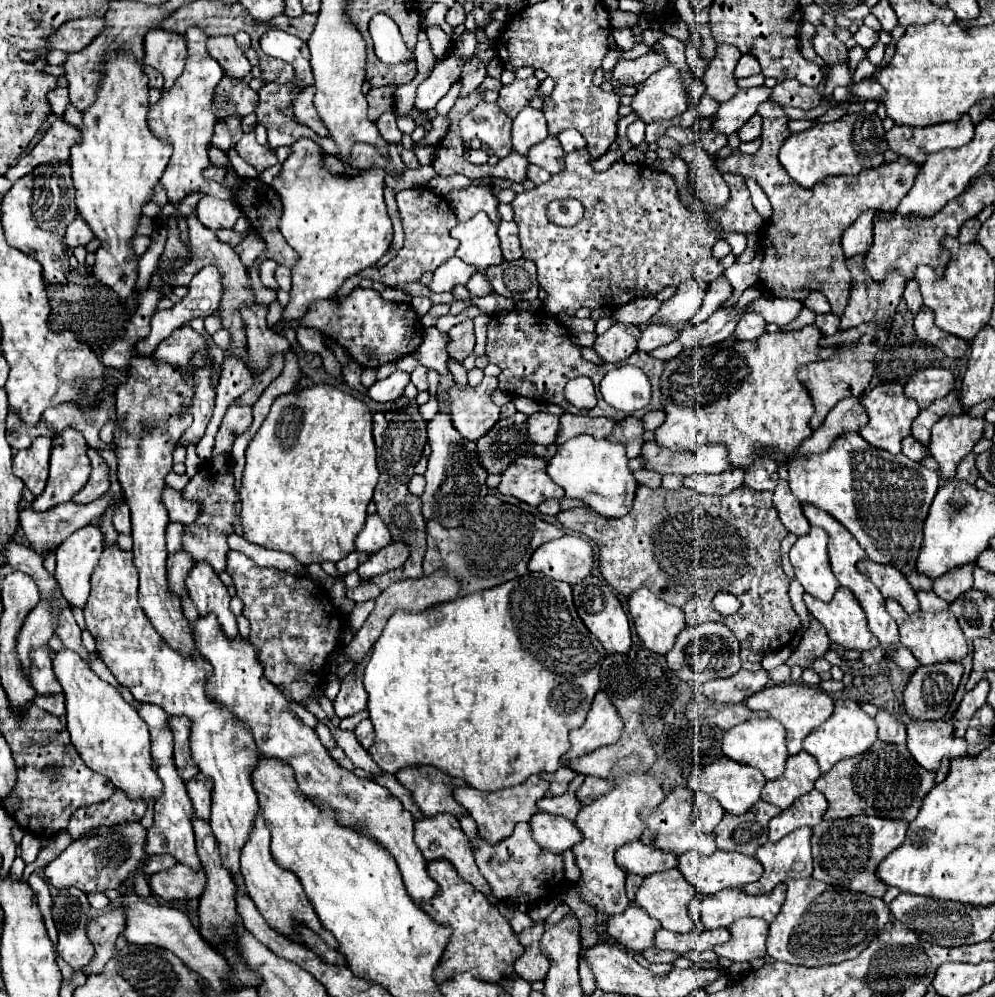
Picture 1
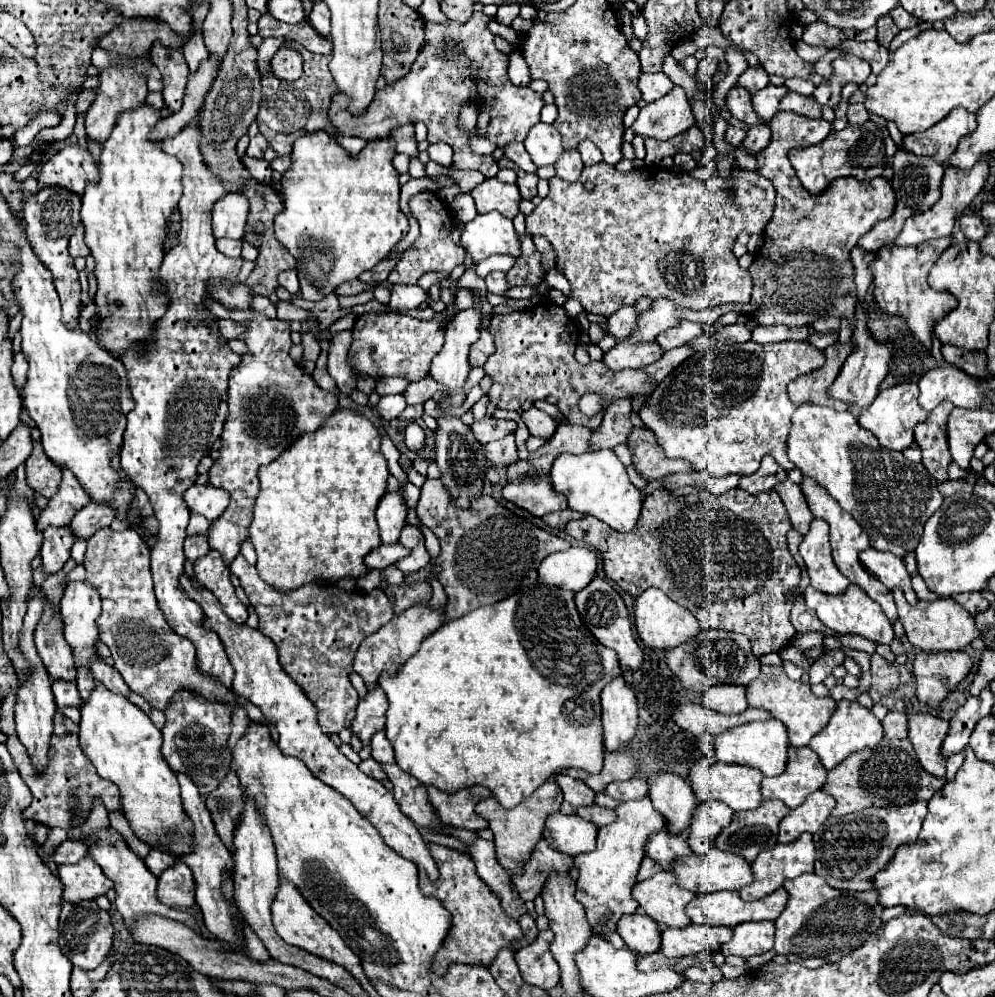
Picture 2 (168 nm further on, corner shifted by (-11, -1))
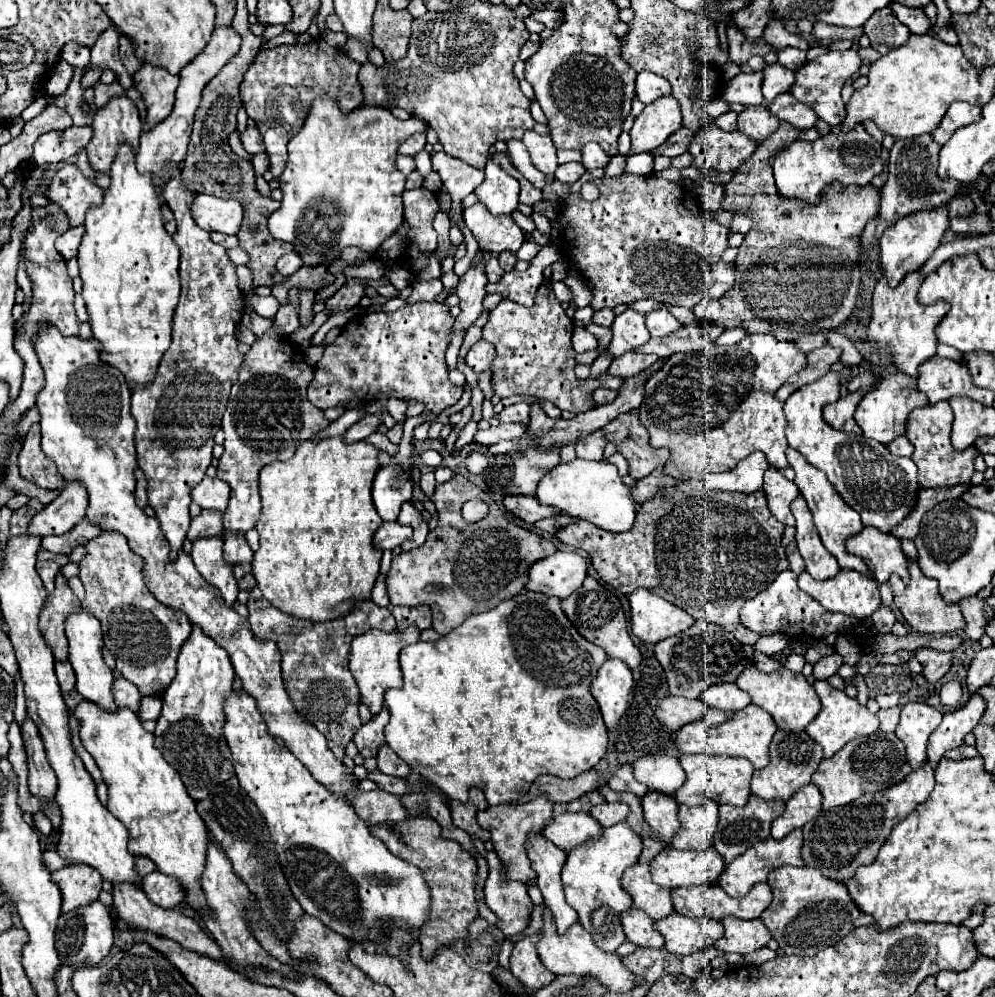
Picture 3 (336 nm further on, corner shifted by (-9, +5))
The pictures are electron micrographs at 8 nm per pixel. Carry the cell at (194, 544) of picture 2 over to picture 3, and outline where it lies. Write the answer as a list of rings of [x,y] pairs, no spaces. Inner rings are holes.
[[[205,509],[205,511],[201,511],[201,515],[191,519],[187,539],[195,541],[199,537],[213,537],[213,535],[221,535],[221,533],[223,533],[223,513]]]

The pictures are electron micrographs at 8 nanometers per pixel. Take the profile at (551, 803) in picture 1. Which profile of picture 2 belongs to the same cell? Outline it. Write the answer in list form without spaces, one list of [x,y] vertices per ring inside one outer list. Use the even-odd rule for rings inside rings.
[[[583,805],[583,807],[577,809],[577,815],[583,817],[585,821],[595,823],[597,827],[601,827],[601,825],[609,825],[609,823],[615,821],[613,811],[611,811],[611,809],[605,809],[605,807],[599,807],[599,805],[587,805],[587,807]]]

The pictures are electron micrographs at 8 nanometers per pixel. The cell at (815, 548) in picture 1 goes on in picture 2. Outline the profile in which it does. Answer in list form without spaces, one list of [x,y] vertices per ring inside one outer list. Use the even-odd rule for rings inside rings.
[[[821,519],[811,521],[809,533],[803,537],[803,543],[799,545],[799,553],[807,565],[811,585],[829,595],[843,595],[849,587],[847,577],[837,569],[831,557],[829,547],[829,525]]]

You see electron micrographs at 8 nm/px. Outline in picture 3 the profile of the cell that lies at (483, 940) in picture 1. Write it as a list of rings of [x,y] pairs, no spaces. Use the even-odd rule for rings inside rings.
[[[409,815],[399,823],[377,825],[379,839],[403,861],[421,869],[423,879],[431,891],[431,911],[427,927],[419,933],[421,957],[431,959],[435,949],[451,945],[455,939],[465,939],[469,923],[479,915],[475,903],[475,877],[477,861],[461,849],[459,843],[443,839],[441,827],[429,815]]]

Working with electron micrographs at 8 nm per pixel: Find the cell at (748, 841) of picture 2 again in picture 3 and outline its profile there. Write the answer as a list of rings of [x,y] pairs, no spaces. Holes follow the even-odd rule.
[[[751,795],[745,807],[719,805],[719,825],[713,837],[713,847],[729,863],[737,855],[741,855],[747,847],[755,845],[759,839],[769,837],[771,823],[783,813],[783,809],[785,809],[783,801],[765,801],[765,799],[759,799],[757,795]]]

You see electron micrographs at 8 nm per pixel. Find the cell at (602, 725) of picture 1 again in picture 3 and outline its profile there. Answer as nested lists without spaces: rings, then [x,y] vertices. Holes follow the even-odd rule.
[[[607,659],[599,667],[589,689],[601,709],[607,729],[611,729],[629,707],[629,693],[633,689],[631,669],[619,659]]]

